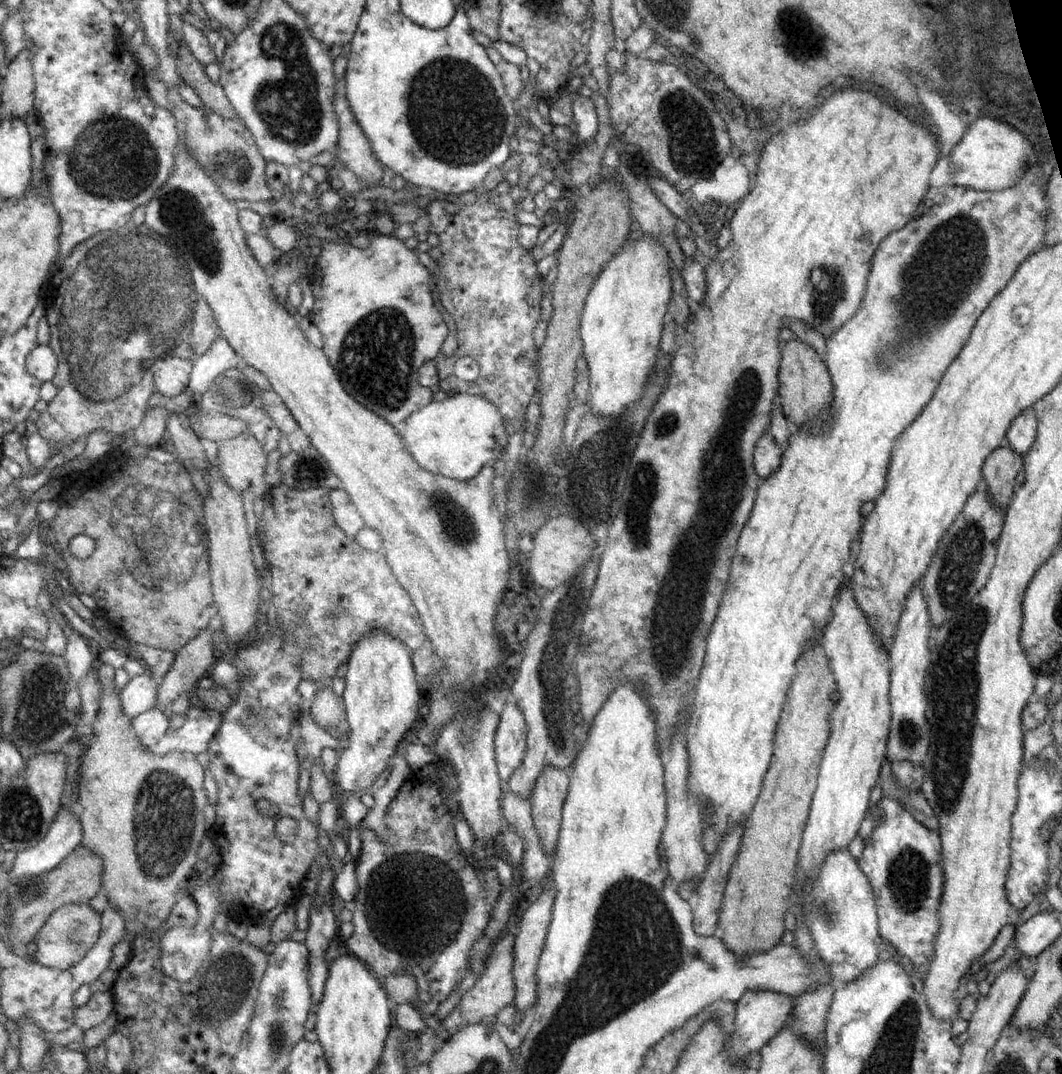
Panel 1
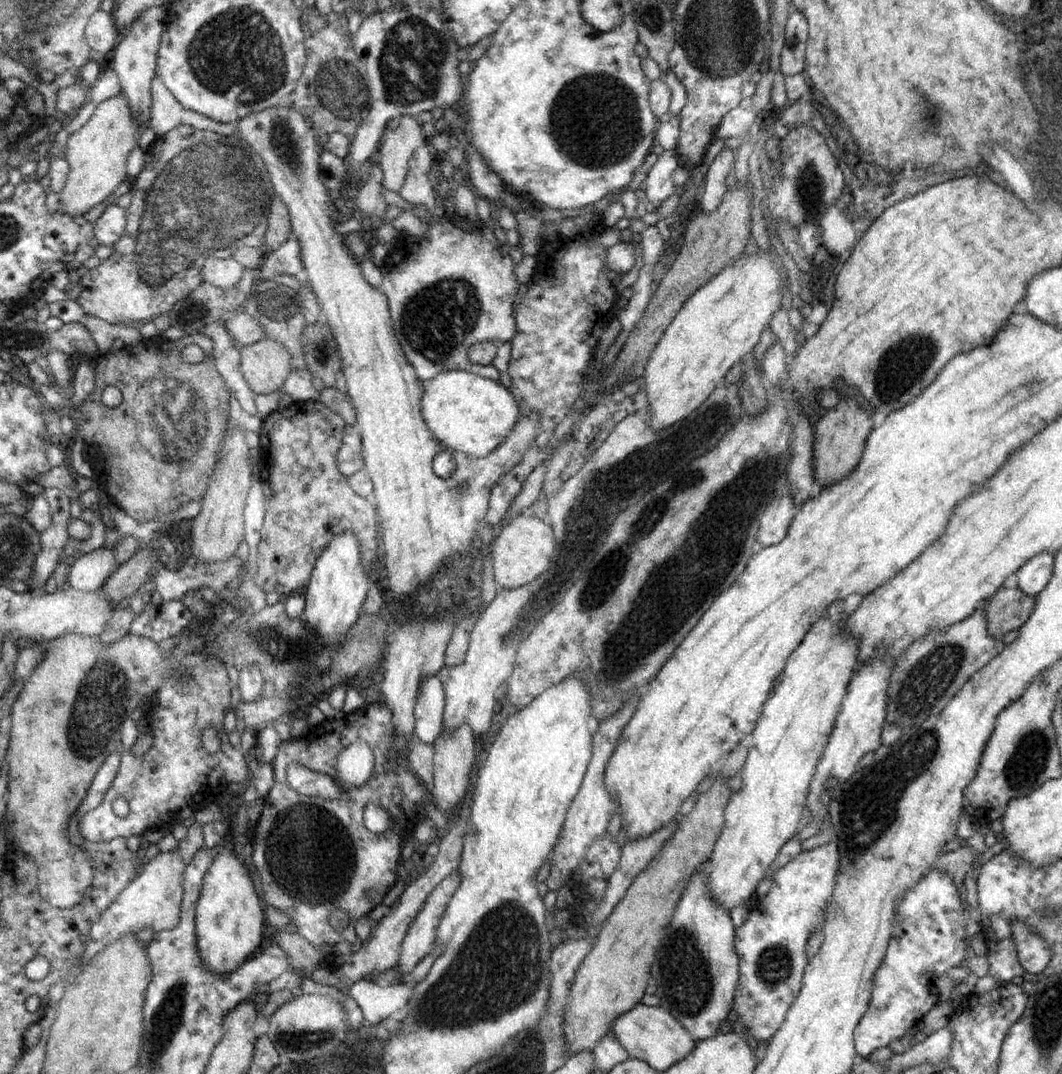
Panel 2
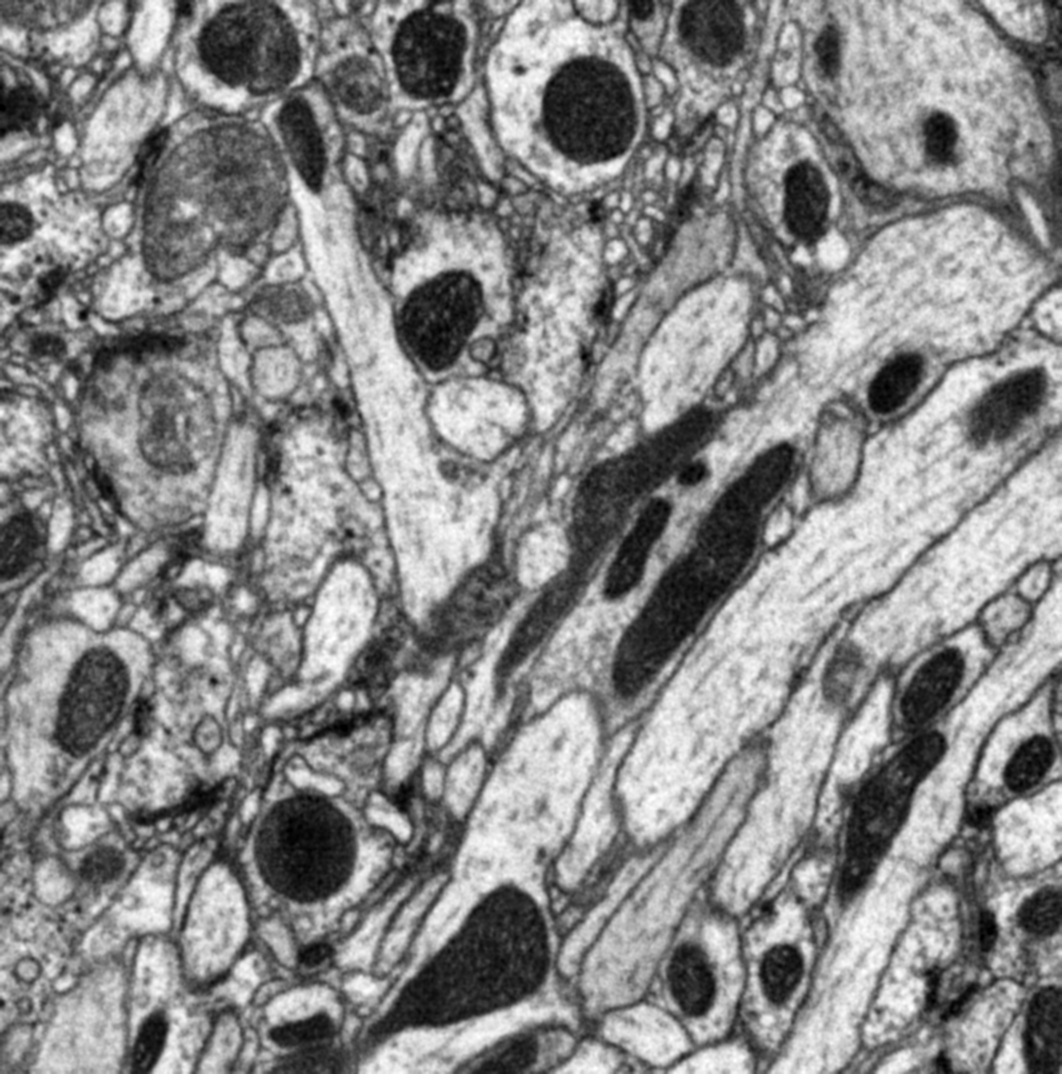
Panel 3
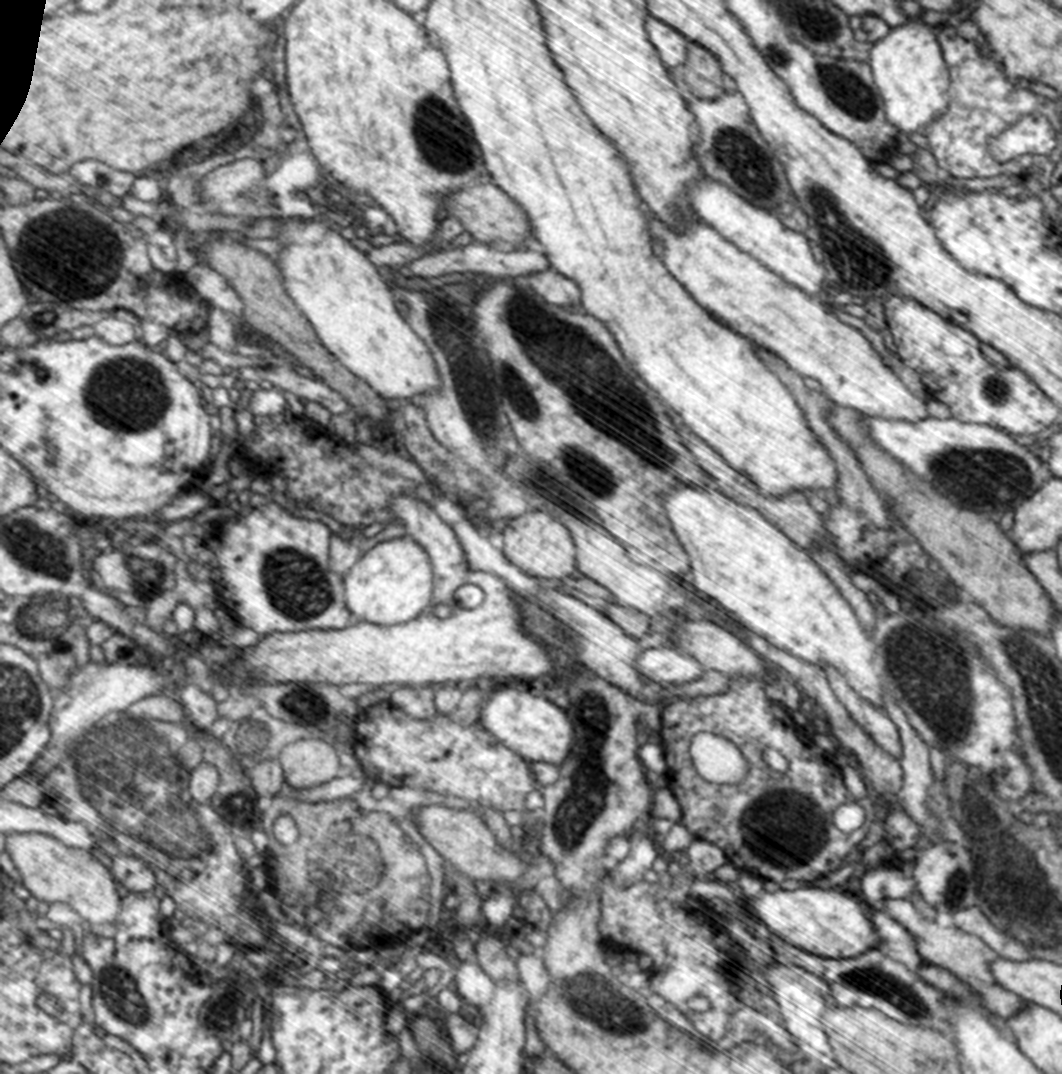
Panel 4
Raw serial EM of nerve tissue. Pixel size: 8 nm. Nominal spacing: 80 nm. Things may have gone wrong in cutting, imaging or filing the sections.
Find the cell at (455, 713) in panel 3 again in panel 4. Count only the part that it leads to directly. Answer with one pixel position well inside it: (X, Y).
(665, 663)

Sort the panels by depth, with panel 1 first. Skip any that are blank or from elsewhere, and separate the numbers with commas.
1, 3, 2, 4

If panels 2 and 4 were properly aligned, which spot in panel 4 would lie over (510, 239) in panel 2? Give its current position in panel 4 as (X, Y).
(230, 496)

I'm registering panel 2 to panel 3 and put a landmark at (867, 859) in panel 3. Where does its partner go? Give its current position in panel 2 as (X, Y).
(864, 863)

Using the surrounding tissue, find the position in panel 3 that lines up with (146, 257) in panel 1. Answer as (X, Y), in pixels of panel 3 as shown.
(253, 151)

